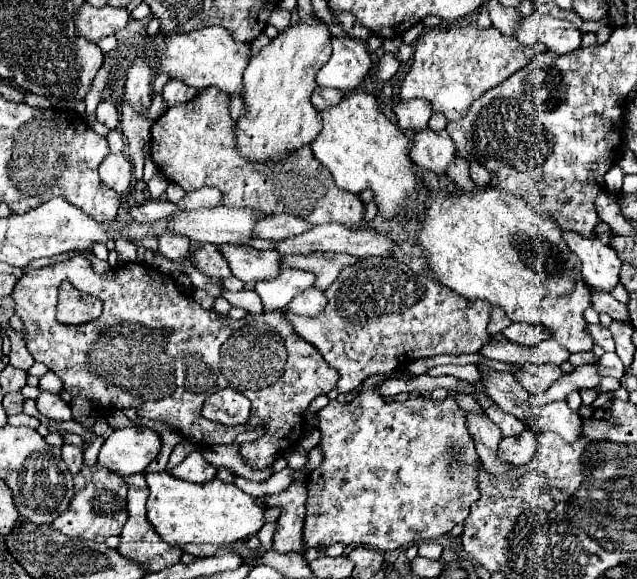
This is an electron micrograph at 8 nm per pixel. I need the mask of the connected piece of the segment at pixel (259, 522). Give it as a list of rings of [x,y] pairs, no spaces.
[[[168,471],[146,473],[148,481],[148,519],[156,533],[170,545],[186,543],[232,543],[236,539],[256,535],[264,525],[264,507],[234,483],[224,483],[218,477],[206,483],[186,483],[170,477]]]

